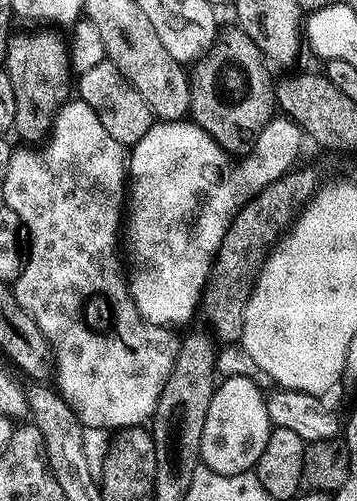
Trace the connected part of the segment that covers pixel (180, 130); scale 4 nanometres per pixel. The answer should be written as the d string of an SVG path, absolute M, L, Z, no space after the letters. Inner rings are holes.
M275 116L270 119L269 124L260 132L260 136L250 147L250 152L241 159L242 166L230 170L228 155L222 147L200 128L198 123L193 120L183 120L181 122L155 121L154 125L144 132L144 136L135 144L128 154L128 205L124 210L124 242L126 238L126 254L130 257L130 274L128 270L128 296L134 301L136 309L142 313L147 322L154 326L163 326L165 328L175 328L182 326L194 314L194 309L199 309L202 296L210 276L210 268L214 265L214 255L218 253L222 237L226 235L226 229L230 227L230 222L235 214L245 203L247 199L253 198L259 190L264 189L266 185L272 184L277 178L282 178L289 173L299 162L297 162L304 143L304 135L298 125L290 118L285 116Z

